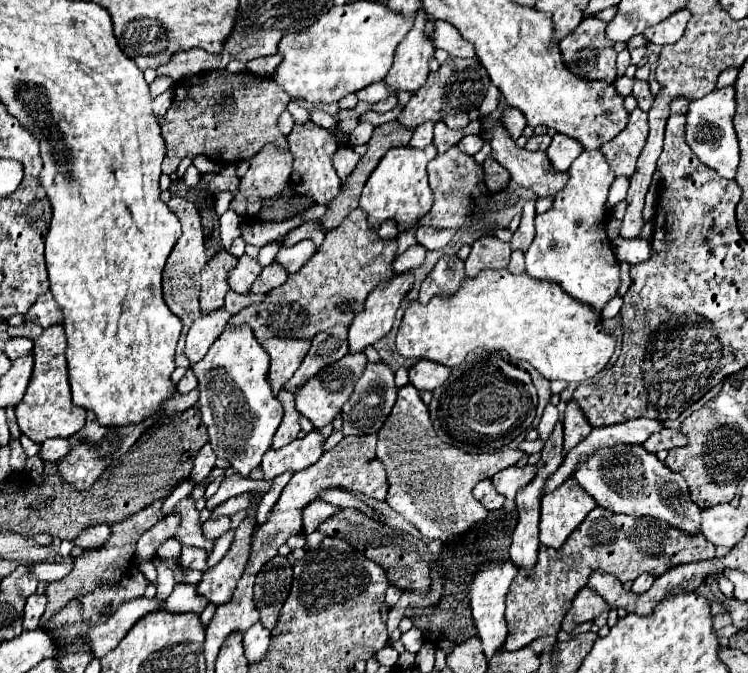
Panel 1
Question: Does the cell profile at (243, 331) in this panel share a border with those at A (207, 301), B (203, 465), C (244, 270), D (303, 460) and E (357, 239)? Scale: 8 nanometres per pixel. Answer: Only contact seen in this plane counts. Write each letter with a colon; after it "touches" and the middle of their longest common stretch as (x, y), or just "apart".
A: apart
B: touches (212, 449)
C: apart
D: touches (262, 457)
E: touches (250, 328)

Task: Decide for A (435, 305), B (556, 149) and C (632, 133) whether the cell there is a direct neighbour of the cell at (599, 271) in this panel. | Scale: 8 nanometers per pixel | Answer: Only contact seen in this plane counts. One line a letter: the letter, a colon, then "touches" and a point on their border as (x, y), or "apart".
A: touches (562, 290)
B: touches (574, 160)
C: touches (608, 162)

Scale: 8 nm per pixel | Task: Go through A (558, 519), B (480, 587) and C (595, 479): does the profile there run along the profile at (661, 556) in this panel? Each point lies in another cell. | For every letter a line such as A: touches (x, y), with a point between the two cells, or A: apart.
A: touches (570, 533)
B: touches (504, 610)
C: touches (650, 518)

